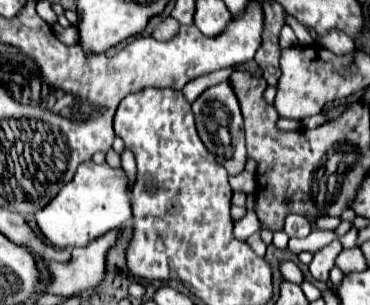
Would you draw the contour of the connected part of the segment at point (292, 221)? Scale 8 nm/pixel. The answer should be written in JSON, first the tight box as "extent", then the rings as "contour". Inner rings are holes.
{"extent":[283,213,311,237],"contour":[[[289,213],[287,219],[285,219],[283,231],[285,231],[289,237],[307,237],[307,235],[311,233],[311,223],[309,223],[303,215]]]}

